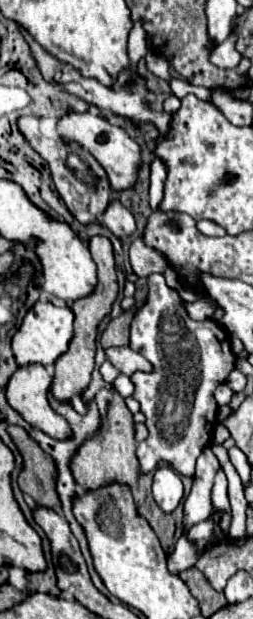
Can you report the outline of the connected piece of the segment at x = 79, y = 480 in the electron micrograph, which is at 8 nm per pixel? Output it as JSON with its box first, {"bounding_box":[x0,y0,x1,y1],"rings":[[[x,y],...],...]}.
{"bounding_box":[69,391,193,551],"rings":[[[113,391],[113,399],[109,401],[107,413],[101,419],[101,429],[97,429],[97,433],[93,433],[93,437],[89,437],[89,441],[85,441],[85,445],[79,445],[79,449],[75,451],[75,455],[69,461],[69,469],[75,477],[75,483],[77,483],[79,491],[97,489],[97,487],[107,485],[111,481],[127,483],[133,491],[137,511],[149,521],[149,525],[153,527],[153,531],[157,533],[157,537],[161,541],[161,547],[165,551],[173,551],[177,539],[181,537],[181,533],[184,531],[183,503],[190,493],[193,477],[181,475],[184,485],[184,498],[172,513],[163,512],[163,509],[153,501],[151,493],[153,477],[139,473],[139,463],[137,463],[137,457],[135,457],[135,441],[133,441],[133,417],[131,417],[131,411],[125,407],[123,397],[117,391]]]}

